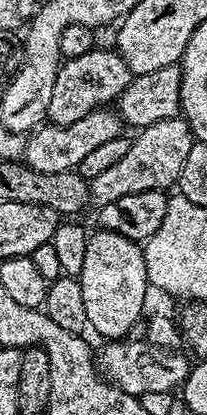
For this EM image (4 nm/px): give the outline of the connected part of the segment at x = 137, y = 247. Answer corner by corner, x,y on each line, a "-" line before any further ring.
104,230
94,231
87,242
87,255
83,261
79,281
83,290
84,309
87,310
87,324
97,331
106,341
119,341
125,338
128,330
136,320
142,319
145,308
145,295
151,292
147,278
145,253
142,245
131,238
123,238
123,234
115,234

